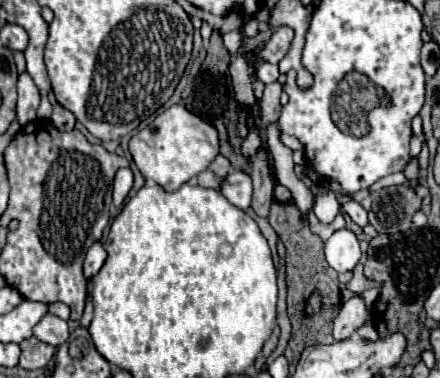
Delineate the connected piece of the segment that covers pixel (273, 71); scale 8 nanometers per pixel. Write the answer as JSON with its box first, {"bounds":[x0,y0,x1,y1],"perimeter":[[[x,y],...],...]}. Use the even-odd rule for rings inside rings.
{"bounds":[256,62,280,84],"perimeter":[[[260,62],[260,66],[258,66],[256,74],[258,74],[258,78],[260,78],[264,84],[270,84],[270,82],[278,80],[278,74],[280,74],[280,72],[278,72],[278,66],[276,66],[276,64]]]}

